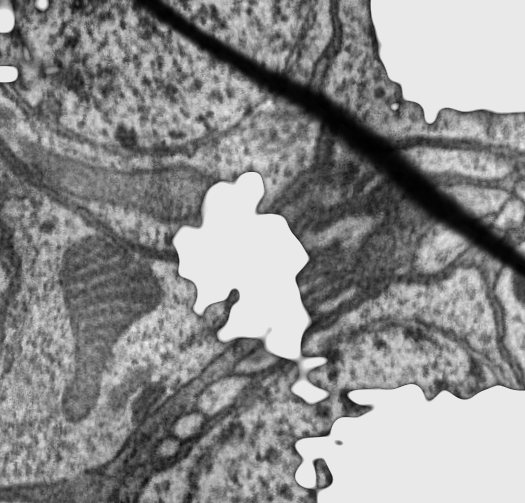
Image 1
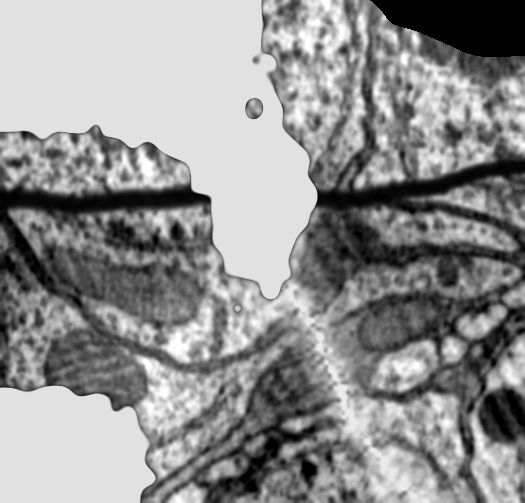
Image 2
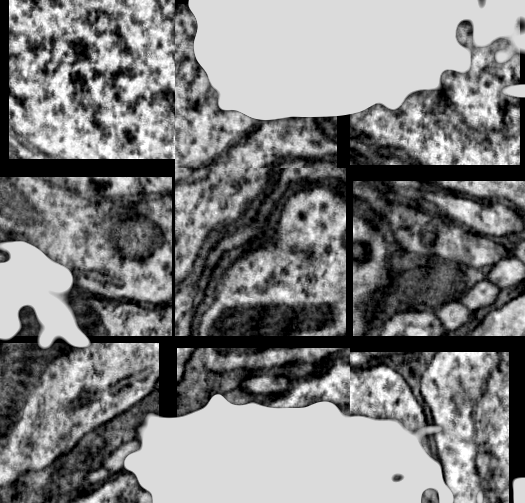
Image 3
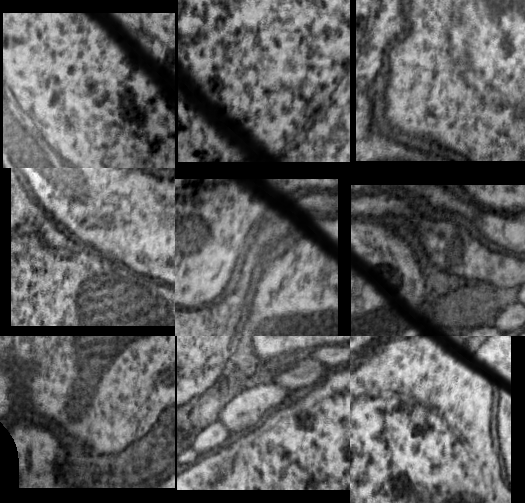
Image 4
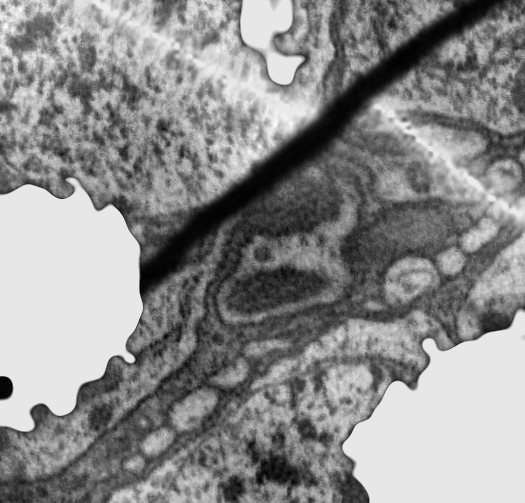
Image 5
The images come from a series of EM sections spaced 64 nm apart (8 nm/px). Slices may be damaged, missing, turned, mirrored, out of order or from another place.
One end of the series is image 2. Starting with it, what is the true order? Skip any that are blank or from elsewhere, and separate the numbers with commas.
2, 1, 5, 3, 4

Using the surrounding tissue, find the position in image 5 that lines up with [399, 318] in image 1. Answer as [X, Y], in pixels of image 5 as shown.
[360, 351]

